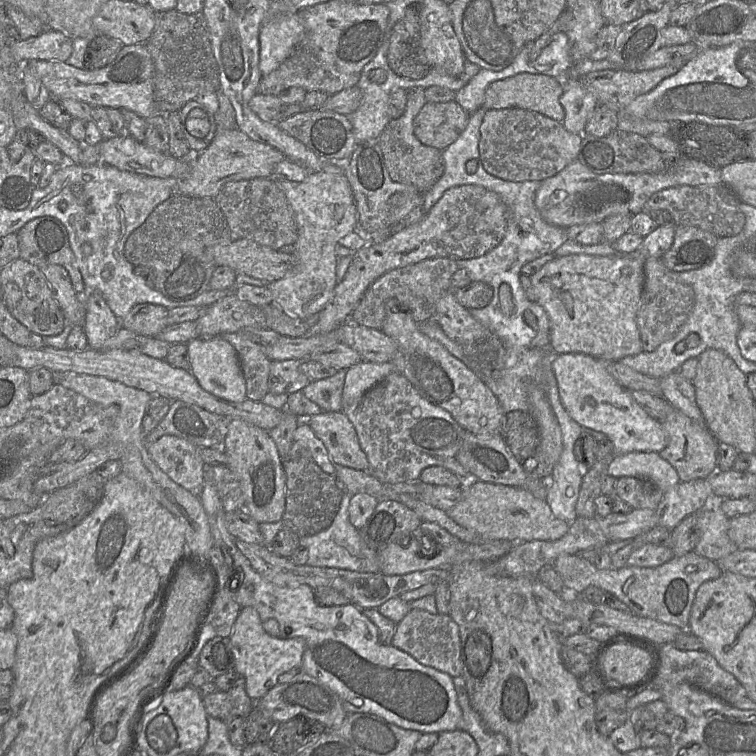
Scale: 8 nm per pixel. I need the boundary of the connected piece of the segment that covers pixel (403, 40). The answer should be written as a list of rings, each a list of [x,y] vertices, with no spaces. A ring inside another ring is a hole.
[[[410,5],[404,16],[393,26],[387,50],[387,61],[396,75],[411,80],[422,79],[431,70],[432,67],[421,47],[420,5]]]

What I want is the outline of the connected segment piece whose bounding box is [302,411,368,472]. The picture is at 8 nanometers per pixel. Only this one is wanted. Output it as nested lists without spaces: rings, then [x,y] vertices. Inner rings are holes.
[[[322,411],[302,420],[309,424],[323,442],[335,465],[368,472],[367,456],[360,447],[352,423],[343,411]]]

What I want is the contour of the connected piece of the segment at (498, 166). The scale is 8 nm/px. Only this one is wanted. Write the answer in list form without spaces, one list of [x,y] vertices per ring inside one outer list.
[[[522,108],[488,110],[480,126],[479,154],[484,169],[507,181],[542,181],[576,160],[583,134],[571,133],[562,123],[538,112]]]

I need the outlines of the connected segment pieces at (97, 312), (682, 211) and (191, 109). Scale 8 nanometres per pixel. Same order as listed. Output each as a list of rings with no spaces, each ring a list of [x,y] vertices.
[[[94,291],[85,299],[86,318],[83,329],[91,350],[102,350],[105,342],[119,329],[115,317],[99,291]]]
[[[698,185],[668,187],[654,193],[645,204],[644,210],[667,210],[673,217],[676,226],[694,226],[710,232],[717,237],[739,234],[746,223],[740,209],[741,201],[726,185]]]
[[[195,99],[188,101],[179,113],[182,131],[190,150],[204,151],[217,132],[214,115]]]

